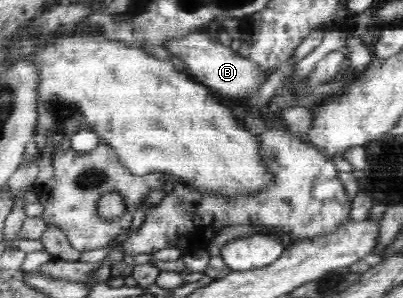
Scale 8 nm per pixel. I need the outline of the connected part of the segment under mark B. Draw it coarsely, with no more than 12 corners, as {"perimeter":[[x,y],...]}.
{"perimeter":[[208,32],[166,49],[200,84],[244,99],[266,81],[260,66]]}

